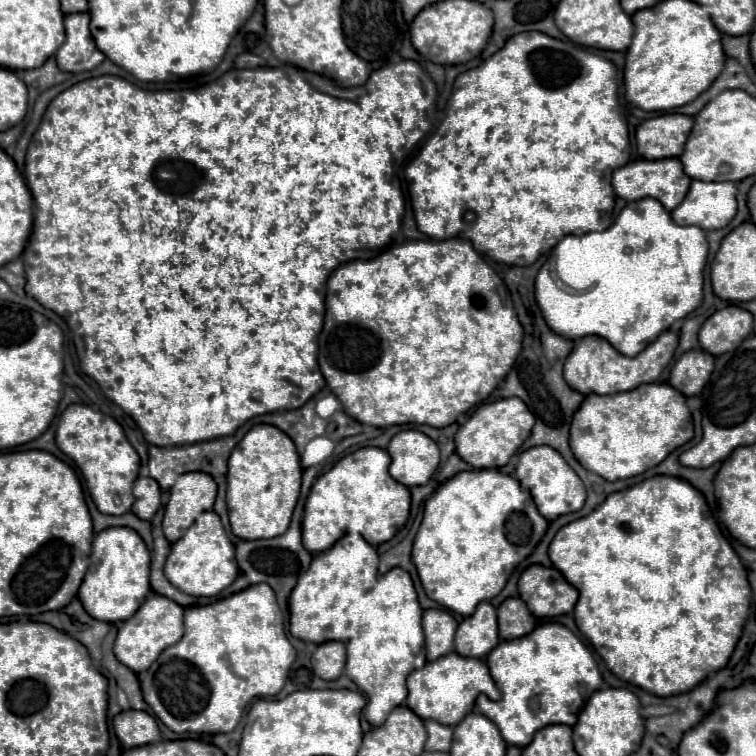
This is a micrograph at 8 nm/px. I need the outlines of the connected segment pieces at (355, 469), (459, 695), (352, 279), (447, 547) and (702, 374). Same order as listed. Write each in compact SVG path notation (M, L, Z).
M368 446L344 456L314 482L302 520L302 544L310 554L326 552L346 532L362 534L372 546L394 538L408 520L410 492L388 474L388 466L390 454Z
M452 652L434 662L426 662L424 668L414 670L408 676L406 706L422 720L436 720L446 726L456 726L458 720L462 720L462 716L474 708L478 694L486 694L490 700L500 698L498 688L494 688L494 680L490 680L486 664L480 658L464 658Z
M448 238L440 242L430 240L408 240L400 246L394 246L374 260L352 260L336 268L328 280L328 292L326 292L326 320L324 328L320 332L320 354L318 364L320 370L330 386L330 390L336 394L336 398L342 402L344 412L352 416L354 420L362 424L370 424L376 428L386 426L402 426L402 424L428 424L434 428L444 428L456 422L460 414L466 414L470 408L484 402L492 390L508 376L510 368L514 366L516 358L522 352L522 338L524 330L518 322L518 316L514 312L514 306L506 306L502 302L502 296L498 294L500 276L490 268L482 256L472 248L472 244L464 238Z
M494 468L460 472L426 500L424 518L412 546L412 562L430 600L460 616L470 616L480 602L492 600L502 592L512 570L534 552L546 528L548 520L536 510L530 492L524 490L516 478Z
M700 348L682 354L670 370L670 386L684 396L698 396L714 370L714 356Z

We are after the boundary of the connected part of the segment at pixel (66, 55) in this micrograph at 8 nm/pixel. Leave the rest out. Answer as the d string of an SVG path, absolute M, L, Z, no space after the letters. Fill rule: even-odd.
M68 14L64 16L66 42L56 52L58 68L64 72L84 72L96 68L104 56L94 48L94 40L88 30L90 16L84 14Z

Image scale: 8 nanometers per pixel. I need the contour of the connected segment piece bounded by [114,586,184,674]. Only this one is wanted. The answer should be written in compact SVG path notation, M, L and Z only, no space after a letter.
M150 586L150 592L146 594L146 602L142 604L142 608L130 620L126 620L118 630L118 636L114 642L116 658L136 674L146 670L160 656L164 648L176 644L182 638L184 634L182 612L184 608L180 604L176 604L166 596L156 594Z

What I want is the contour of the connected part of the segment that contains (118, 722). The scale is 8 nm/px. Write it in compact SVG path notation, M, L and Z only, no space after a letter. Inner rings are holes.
M140 710L120 712L118 716L114 716L112 724L114 724L116 738L124 750L160 742L158 724L156 724L154 716L150 716L146 712L140 712Z

